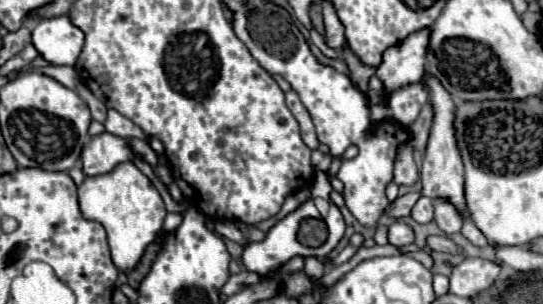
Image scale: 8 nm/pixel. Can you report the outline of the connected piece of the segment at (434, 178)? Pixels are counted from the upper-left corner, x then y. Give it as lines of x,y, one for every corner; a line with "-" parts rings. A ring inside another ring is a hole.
433,77
427,79
429,85
429,95
431,95
431,103
435,109
435,117
433,117
433,129
431,129
427,149
425,149
425,157
420,170
420,181
423,183
423,195
431,197
431,199
445,199
449,201
457,213
467,219
469,211
467,211
467,203
465,203
465,185
463,185
463,161
457,149
457,141
455,141
455,129
453,129
453,111
455,111
455,103
451,101
449,93
441,87
441,83

